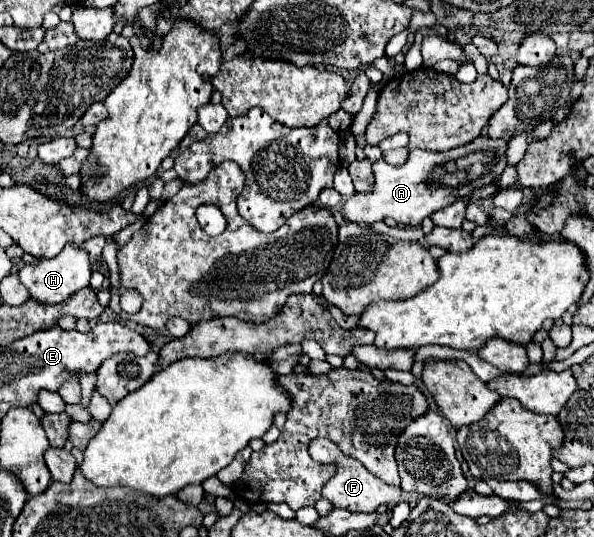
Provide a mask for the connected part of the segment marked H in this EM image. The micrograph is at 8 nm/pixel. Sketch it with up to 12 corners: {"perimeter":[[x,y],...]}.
{"perimeter":[[84,250],[26,264],[18,278],[40,304],[60,304],[92,276]]}

